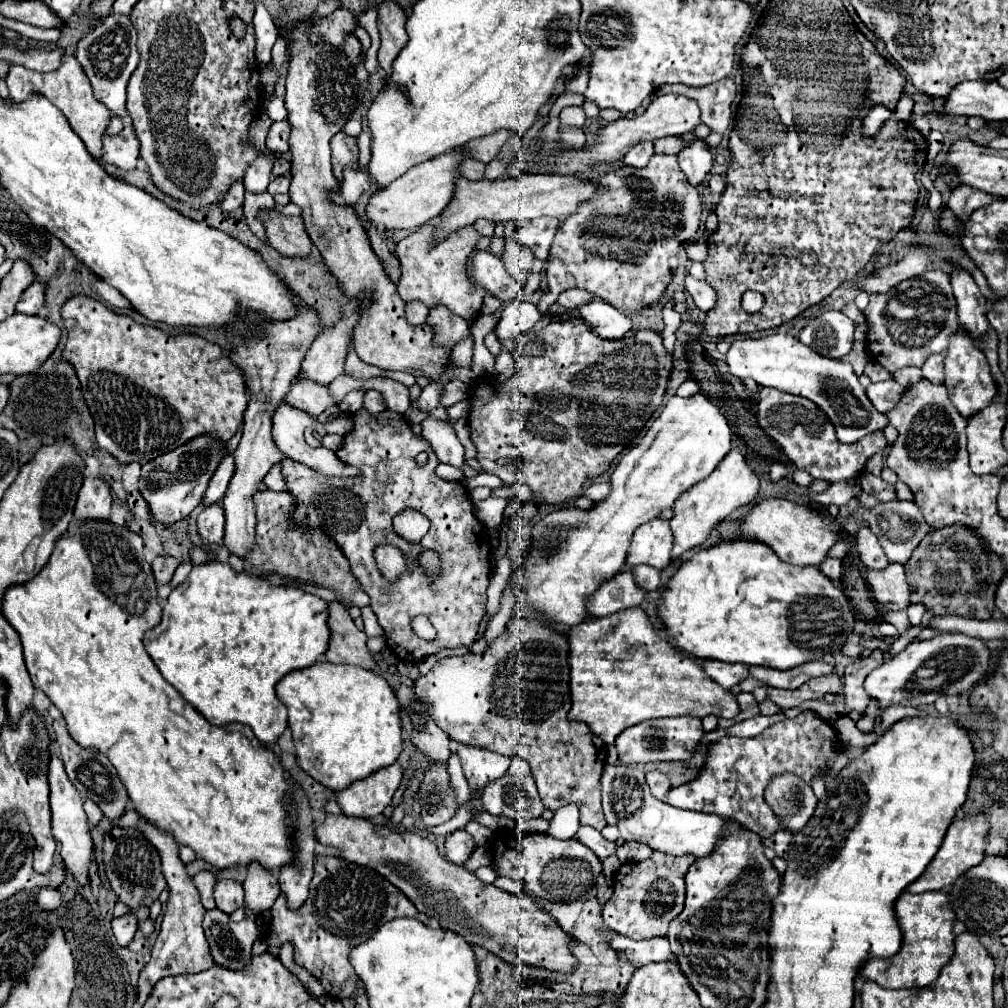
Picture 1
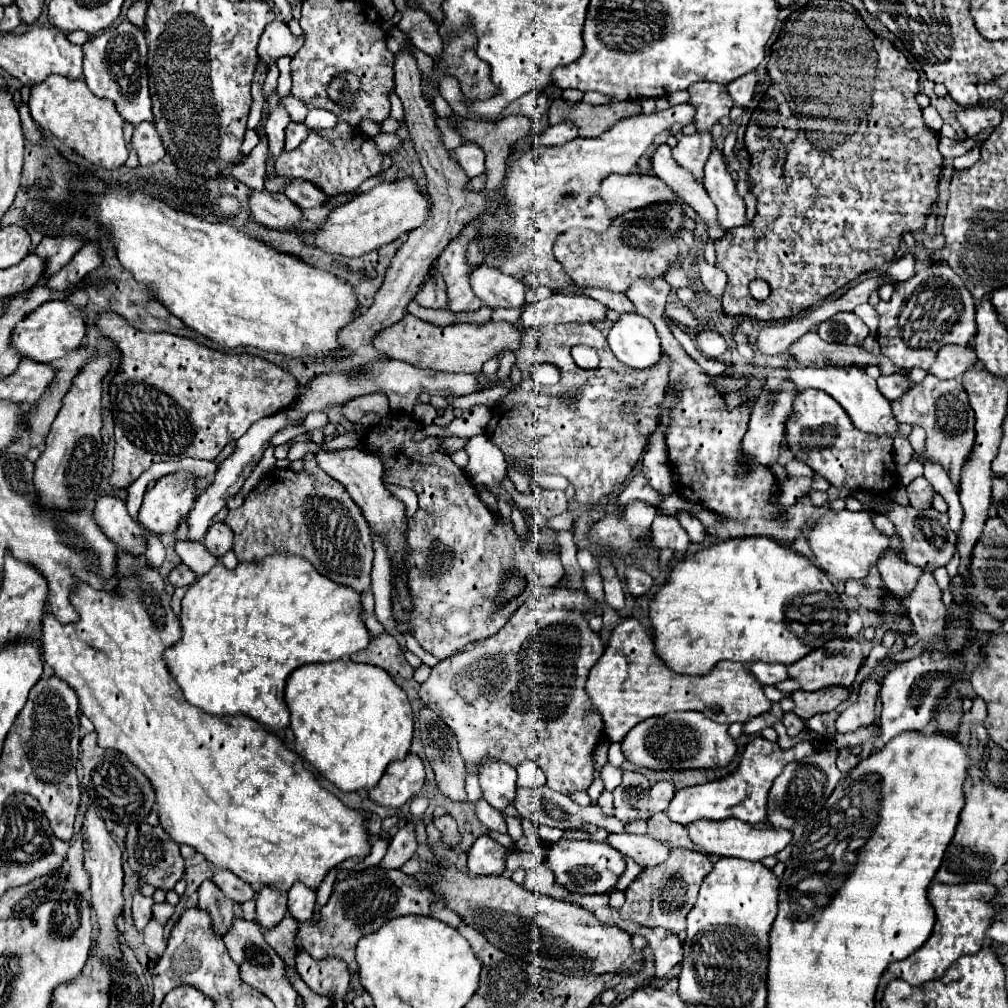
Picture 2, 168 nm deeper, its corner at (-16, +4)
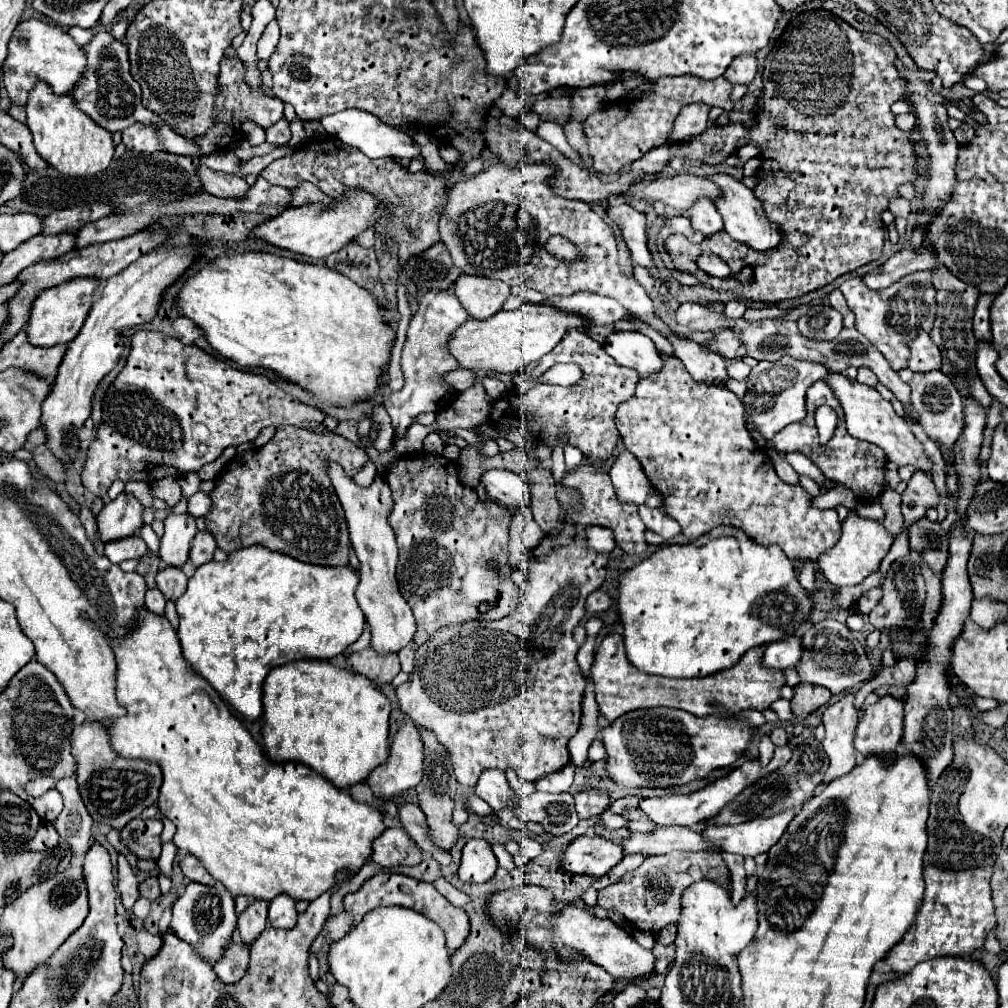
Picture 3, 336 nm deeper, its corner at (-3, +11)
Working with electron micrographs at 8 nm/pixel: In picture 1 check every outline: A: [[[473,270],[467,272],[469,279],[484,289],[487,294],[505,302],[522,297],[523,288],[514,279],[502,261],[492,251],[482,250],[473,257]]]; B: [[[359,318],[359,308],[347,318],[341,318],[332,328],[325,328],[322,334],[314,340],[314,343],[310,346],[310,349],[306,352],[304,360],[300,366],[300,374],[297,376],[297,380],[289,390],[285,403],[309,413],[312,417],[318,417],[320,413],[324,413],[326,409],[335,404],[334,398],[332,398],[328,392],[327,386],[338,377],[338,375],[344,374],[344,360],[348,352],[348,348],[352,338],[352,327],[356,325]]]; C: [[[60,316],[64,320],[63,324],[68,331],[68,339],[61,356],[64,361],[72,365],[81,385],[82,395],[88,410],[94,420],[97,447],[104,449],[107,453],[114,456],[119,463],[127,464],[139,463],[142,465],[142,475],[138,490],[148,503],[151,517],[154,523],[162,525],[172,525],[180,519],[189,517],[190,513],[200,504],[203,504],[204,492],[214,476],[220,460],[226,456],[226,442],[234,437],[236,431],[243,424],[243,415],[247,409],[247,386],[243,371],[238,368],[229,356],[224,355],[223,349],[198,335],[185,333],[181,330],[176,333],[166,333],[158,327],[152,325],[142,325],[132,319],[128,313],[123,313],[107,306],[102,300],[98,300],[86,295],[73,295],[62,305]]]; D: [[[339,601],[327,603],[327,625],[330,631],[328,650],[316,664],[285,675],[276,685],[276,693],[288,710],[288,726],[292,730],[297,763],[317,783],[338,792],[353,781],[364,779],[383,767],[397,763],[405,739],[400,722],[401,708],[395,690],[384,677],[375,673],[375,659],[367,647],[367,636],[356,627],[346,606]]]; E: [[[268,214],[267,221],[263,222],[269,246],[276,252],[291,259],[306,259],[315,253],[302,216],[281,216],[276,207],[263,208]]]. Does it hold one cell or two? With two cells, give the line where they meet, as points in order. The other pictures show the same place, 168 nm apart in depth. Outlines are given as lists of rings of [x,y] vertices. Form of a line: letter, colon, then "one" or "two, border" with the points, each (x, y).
A: one
B: two, border (297, 380), (313, 381), (326, 387)
C: two, border (225, 442), (213, 433), (198, 434), (171, 450), (164, 451), (149, 459), (142, 465)
D: two, border (322, 658), (336, 663), (355, 664), (372, 670)
E: one

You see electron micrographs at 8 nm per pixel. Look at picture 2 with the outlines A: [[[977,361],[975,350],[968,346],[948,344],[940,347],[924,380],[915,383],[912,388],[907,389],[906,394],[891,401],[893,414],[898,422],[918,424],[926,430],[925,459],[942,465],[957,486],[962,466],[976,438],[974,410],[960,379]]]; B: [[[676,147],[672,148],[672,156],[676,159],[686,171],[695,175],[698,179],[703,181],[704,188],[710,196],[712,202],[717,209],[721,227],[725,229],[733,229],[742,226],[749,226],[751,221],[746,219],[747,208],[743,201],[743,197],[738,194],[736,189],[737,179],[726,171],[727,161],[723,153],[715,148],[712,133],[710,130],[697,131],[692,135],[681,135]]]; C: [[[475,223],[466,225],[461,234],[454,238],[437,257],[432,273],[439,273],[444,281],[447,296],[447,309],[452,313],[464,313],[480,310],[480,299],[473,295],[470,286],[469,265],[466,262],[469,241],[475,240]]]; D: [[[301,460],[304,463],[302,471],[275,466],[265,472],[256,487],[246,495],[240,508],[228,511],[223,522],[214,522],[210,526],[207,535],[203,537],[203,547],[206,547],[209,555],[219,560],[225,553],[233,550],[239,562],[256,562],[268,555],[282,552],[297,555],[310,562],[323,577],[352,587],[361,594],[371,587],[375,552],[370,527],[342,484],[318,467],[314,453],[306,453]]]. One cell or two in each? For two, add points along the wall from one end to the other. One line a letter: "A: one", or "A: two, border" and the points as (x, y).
A: two, border (927, 374), (930, 373), (943, 379), (959, 379)
B: two, border (715, 148), (704, 163), (701, 179)
C: one
D: two, border (223, 521), (233, 534), (233, 549)

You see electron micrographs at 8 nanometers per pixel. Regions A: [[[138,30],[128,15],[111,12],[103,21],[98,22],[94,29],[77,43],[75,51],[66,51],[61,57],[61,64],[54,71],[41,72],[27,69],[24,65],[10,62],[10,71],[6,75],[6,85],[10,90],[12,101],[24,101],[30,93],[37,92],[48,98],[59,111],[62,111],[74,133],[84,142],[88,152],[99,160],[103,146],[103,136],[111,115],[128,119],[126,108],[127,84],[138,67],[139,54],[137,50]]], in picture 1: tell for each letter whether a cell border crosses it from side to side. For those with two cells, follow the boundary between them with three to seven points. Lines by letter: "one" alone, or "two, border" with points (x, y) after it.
A: two, border (74, 51), (73, 53), (79, 65), (89, 80), (93, 95), (112, 114)

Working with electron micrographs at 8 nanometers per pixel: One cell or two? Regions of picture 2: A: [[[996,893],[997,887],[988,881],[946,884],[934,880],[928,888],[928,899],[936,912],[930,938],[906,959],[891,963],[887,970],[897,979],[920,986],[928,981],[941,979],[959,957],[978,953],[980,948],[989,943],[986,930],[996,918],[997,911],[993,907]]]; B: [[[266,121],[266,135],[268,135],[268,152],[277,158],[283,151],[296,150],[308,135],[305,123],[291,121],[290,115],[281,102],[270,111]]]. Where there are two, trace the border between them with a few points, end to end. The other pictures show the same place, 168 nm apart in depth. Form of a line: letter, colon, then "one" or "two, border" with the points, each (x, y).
A: one
B: two, border (291, 122), (284, 130), (283, 148), (285, 150)

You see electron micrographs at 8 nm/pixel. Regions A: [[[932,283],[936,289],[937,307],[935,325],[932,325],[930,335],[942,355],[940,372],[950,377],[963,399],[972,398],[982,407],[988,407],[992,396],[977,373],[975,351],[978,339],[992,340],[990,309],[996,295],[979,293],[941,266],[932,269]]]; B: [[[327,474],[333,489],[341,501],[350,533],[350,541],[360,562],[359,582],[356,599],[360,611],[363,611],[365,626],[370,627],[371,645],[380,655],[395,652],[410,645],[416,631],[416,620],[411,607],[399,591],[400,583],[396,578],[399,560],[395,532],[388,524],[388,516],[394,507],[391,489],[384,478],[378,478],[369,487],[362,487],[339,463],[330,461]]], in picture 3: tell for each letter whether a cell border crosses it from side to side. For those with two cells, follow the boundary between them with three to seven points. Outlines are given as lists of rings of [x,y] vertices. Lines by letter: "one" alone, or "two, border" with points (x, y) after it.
A: two, border (980, 293), (974, 305), (971, 324), (977, 339)
B: one

